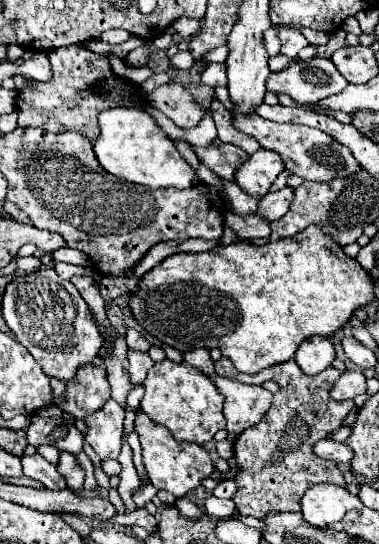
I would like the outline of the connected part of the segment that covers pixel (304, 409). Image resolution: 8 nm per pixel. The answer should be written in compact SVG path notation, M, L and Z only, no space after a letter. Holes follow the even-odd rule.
M226 356L216 360L214 368L220 376L228 376L238 382L276 380L280 384L280 390L274 393L272 406L264 414L264 418L256 426L246 428L234 442L234 456L244 468L244 472L236 474L238 492L234 496L240 514L264 518L264 514L268 512L298 512L300 500L310 486L318 482L340 486L346 484L336 464L332 464L332 460L318 458L312 450L318 440L330 438L342 426L348 412L354 408L352 400L336 402L330 398L330 390L342 374L340 370L330 366L316 376L304 376L298 364L294 360L288 360L264 368L258 374L244 374L236 372L234 364ZM336 406L342 410L334 410Z

